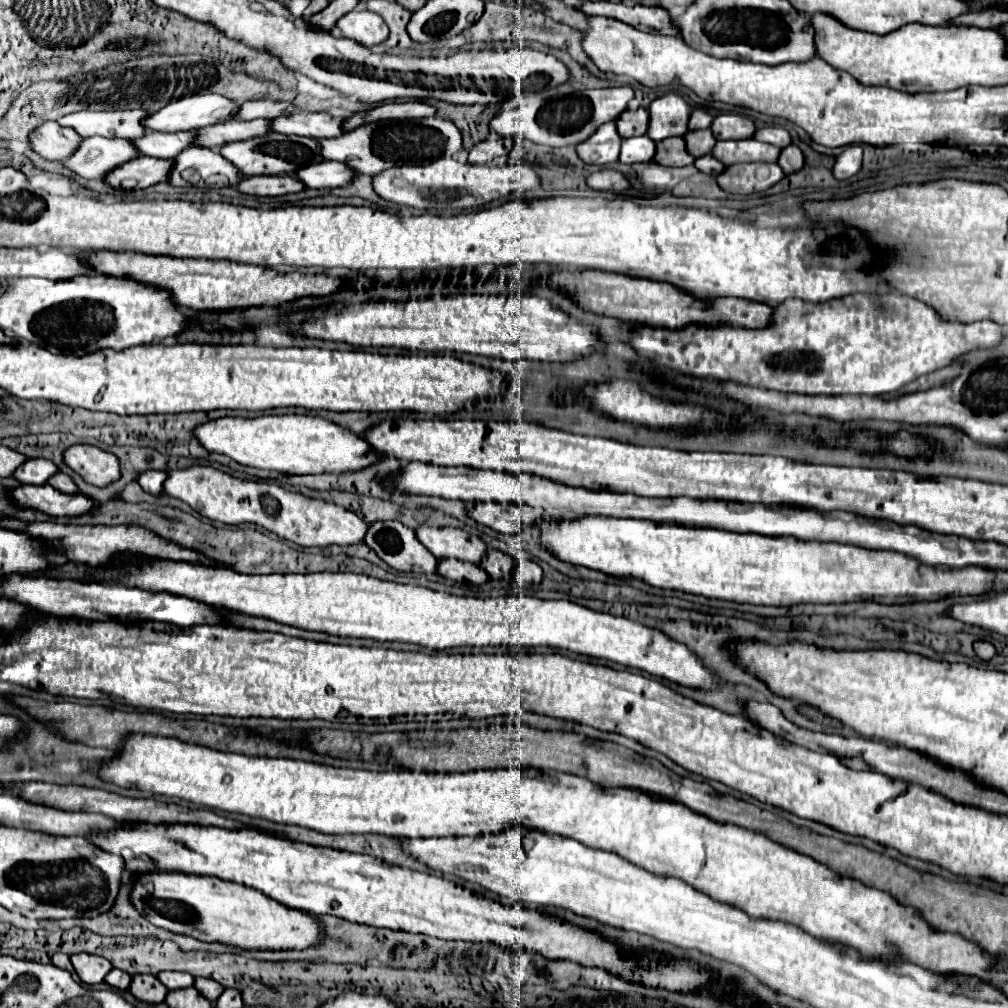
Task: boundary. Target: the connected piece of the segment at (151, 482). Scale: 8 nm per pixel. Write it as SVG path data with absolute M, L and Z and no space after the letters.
M147 470L147 472L141 472L137 482L141 484L141 488L153 496L161 494L163 492L163 482L165 482L165 472L157 472L157 470Z

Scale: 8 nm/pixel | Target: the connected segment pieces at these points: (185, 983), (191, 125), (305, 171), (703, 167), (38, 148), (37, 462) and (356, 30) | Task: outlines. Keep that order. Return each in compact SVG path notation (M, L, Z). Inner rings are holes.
M161 972L157 976L169 990L181 990L181 988L189 988L195 984L195 978L187 972Z
M195 94L185 96L183 100L173 100L159 112L145 116L143 126L157 132L197 130L233 118L237 108L235 102L219 94Z
M319 162L311 164L307 168L299 168L295 172L295 178L305 184L305 188L337 188L337 186L347 186L349 180L355 176L347 168L347 164L337 164L337 162Z
M711 154L697 158L697 160L695 160L695 166L697 166L697 170L701 170L701 172L705 172L705 174L713 174L713 176L719 176L719 172L723 172L723 168L725 168L725 166L723 166L719 160L715 160Z
M47 122L29 136L31 150L37 152L45 160L67 160L71 152L75 152L75 144L81 142L81 136L71 128L61 128L57 122Z
M33 458L33 460L25 460L17 472L13 474L21 484L45 484L53 474L57 472L57 466L51 464L51 460L45 458Z
M353 10L353 12L345 14L337 22L337 28L341 30L341 34L345 38L351 38L351 40L363 44L365 48L373 48L373 46L381 44L383 40L387 40L387 36L389 36L389 28L381 20L381 16L375 12L369 12L369 10Z

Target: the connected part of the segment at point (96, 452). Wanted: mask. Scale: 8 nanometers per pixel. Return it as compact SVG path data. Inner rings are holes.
M75 444L63 452L63 462L93 486L107 486L121 476L119 460L97 446Z

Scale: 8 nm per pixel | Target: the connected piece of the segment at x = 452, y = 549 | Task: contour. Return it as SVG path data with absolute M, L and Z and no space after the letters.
M419 526L415 530L417 540L435 556L435 558L457 558L465 562L479 564L487 552L485 542L461 528L433 528Z

